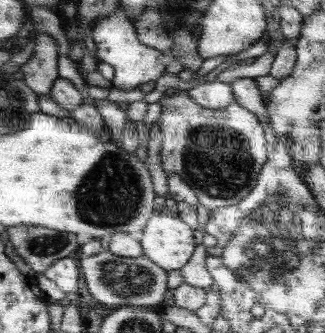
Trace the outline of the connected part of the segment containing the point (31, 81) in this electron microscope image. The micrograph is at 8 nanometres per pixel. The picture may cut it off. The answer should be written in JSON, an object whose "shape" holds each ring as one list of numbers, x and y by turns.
{"shape":[[35,33,34,54,20,66,24,83,37,95,48,95,59,78,57,72,58,50,54,38,45,33]]}

